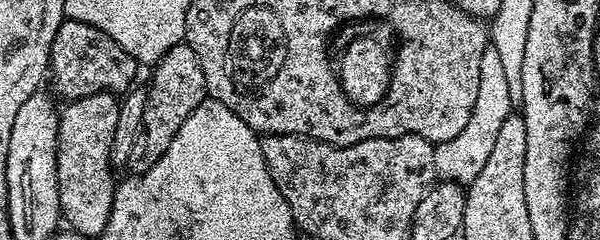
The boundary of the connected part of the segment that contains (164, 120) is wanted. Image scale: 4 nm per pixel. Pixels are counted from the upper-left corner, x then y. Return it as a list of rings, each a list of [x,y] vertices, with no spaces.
[[[182,44],[171,48],[162,56],[160,62],[152,67],[153,87],[148,87],[148,98],[146,100],[145,115],[143,116],[140,134],[131,148],[130,158],[127,166],[134,175],[144,174],[167,152],[171,140],[183,128],[187,116],[199,108],[201,102],[206,101],[207,91],[205,88],[205,76],[203,68],[199,64],[197,54],[188,44]]]

